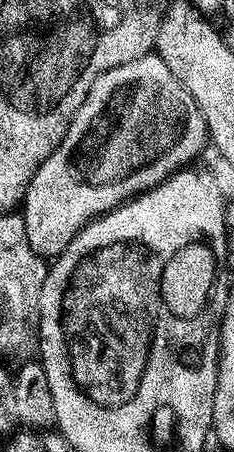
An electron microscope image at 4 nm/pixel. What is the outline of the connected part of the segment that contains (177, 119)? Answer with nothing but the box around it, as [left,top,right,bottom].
[21,51,208,259]

